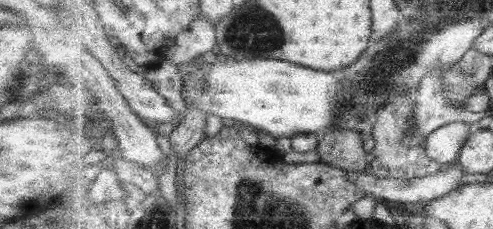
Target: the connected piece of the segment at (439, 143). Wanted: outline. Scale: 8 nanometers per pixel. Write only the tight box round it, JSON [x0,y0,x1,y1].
[428,122,477,164]

